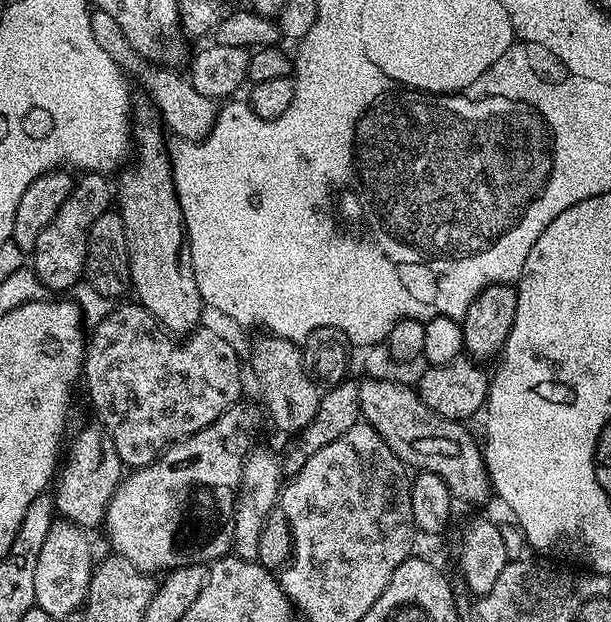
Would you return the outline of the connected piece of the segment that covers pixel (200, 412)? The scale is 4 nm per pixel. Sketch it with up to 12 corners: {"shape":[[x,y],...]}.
{"shape":[[137,302],[87,341],[83,379],[125,467],[240,399],[235,348],[178,344]]}

